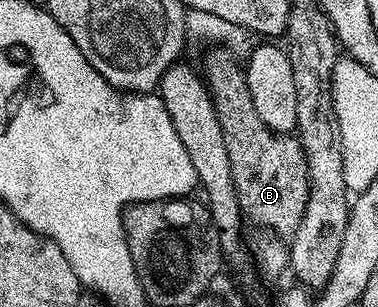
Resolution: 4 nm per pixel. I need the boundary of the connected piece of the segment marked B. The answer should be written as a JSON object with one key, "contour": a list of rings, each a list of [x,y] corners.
{"contour":[[[213,49],[205,59],[203,75],[207,80],[209,96],[215,105],[215,113],[219,117],[219,125],[223,129],[223,142],[227,144],[227,161],[231,163],[231,181],[235,185],[239,205],[242,212],[248,218],[250,215],[261,229],[268,229],[277,237],[291,237],[300,225],[309,193],[308,163],[301,143],[292,134],[269,131],[267,125],[259,121],[259,113],[255,113],[255,105],[249,96],[244,66],[240,62],[237,64],[225,51],[228,50]]]}

